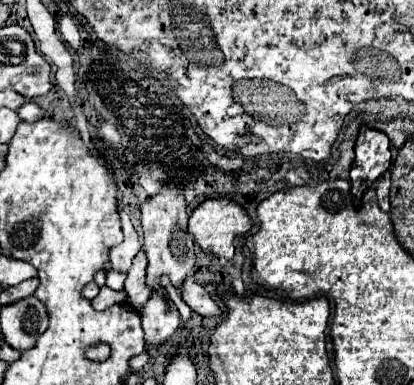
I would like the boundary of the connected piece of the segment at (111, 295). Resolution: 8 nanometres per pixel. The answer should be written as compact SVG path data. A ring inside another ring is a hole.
M102 286L100 288L100 294L94 298L94 304L96 304L96 310L106 310L108 306L114 306L114 304L122 304L126 302L126 292L116 292L108 286Z

